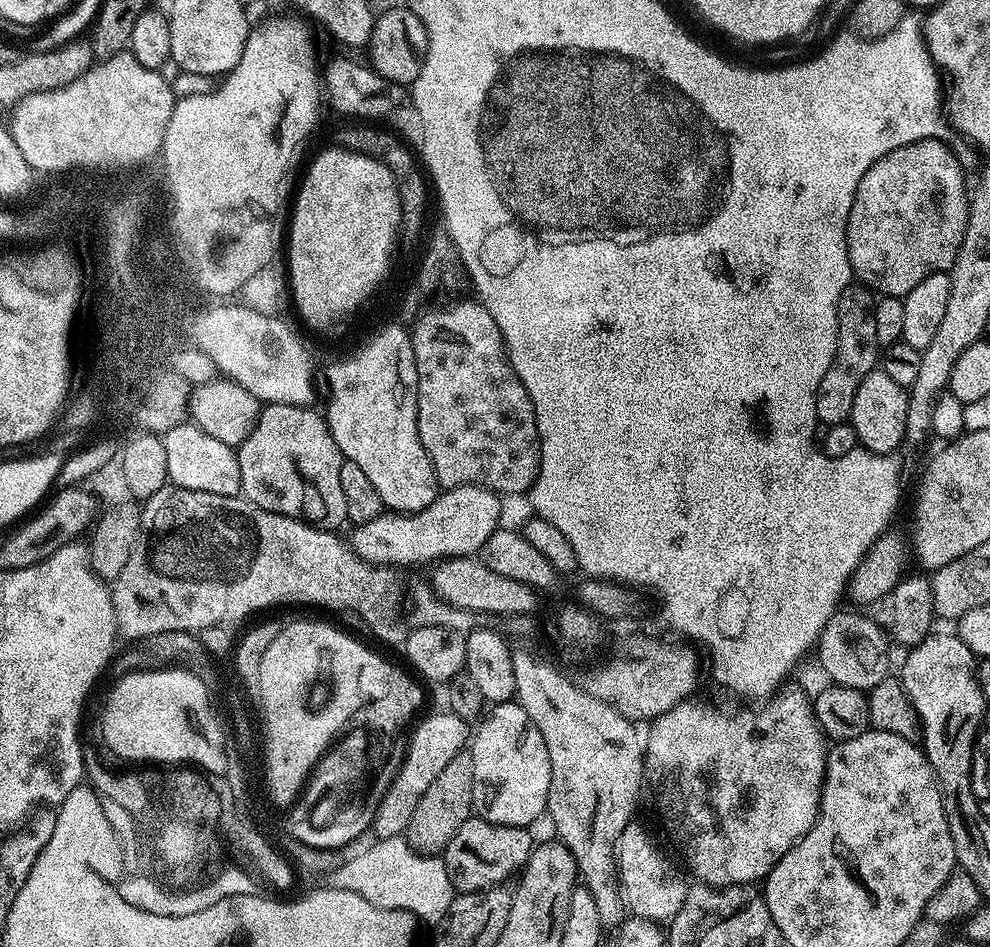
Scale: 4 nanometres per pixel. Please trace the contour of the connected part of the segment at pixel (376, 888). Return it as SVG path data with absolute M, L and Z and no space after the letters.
M404 836L377 839L369 848L360 848L358 858L350 858L346 866L330 873L330 887L350 890L366 902L389 910L412 912L421 921L436 926L447 917L454 889L450 874L440 856L426 856L412 849Z

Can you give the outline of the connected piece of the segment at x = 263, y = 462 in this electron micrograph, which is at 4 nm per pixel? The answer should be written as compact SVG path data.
M264 404L261 407L256 424L253 426L248 437L239 447L235 449L238 460L238 467L241 470L241 486L240 491L245 500L248 500L254 506L258 506L267 512L274 514L282 514L289 516L295 520L303 520L305 524L311 524L314 528L322 528L325 530L340 530L343 524L346 524L348 515L346 514L346 498L342 494L342 466L344 465L344 455L338 450L338 446L334 442L334 438L328 429L328 421L323 415L320 416L312 409L312 406L305 406L302 404Z

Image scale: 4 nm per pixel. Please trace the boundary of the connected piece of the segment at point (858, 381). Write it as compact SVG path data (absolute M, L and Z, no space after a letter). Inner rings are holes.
M853 282L846 290L842 290L842 298L838 298L838 346L836 357L830 361L826 374L820 377L820 385L814 394L814 416L821 425L843 424L852 415L854 406L854 394L858 394L858 386L862 386L862 378L870 374L878 364L882 356L882 345L878 342L878 330L874 330L874 310L877 297L873 289Z

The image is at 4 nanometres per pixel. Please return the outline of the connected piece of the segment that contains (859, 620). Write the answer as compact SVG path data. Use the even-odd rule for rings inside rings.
M838 610L826 622L818 641L820 648L820 664L824 667L824 672L829 677L831 683L841 684L847 688L858 688L870 690L878 686L878 682L889 679L888 672L888 644L889 637L871 620L868 616L863 616L863 611L844 612Z

